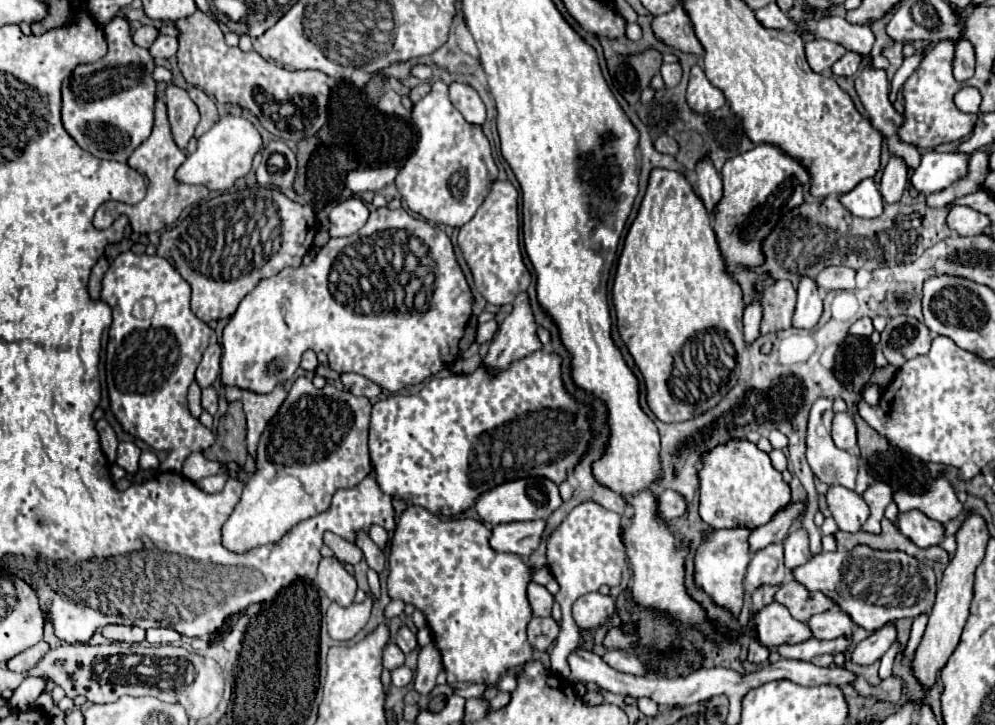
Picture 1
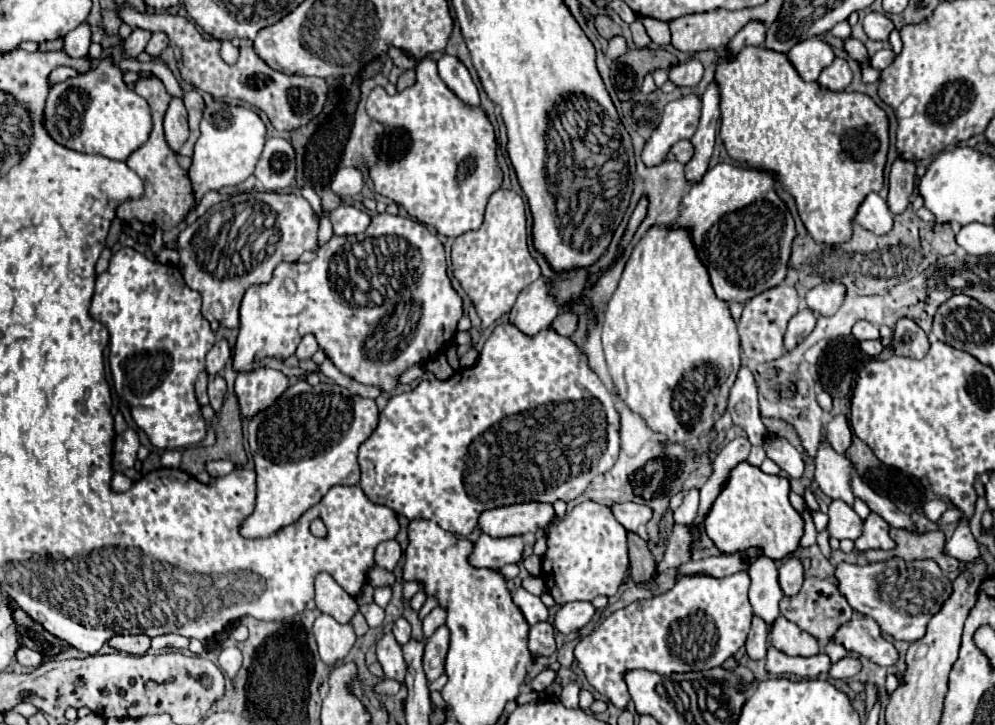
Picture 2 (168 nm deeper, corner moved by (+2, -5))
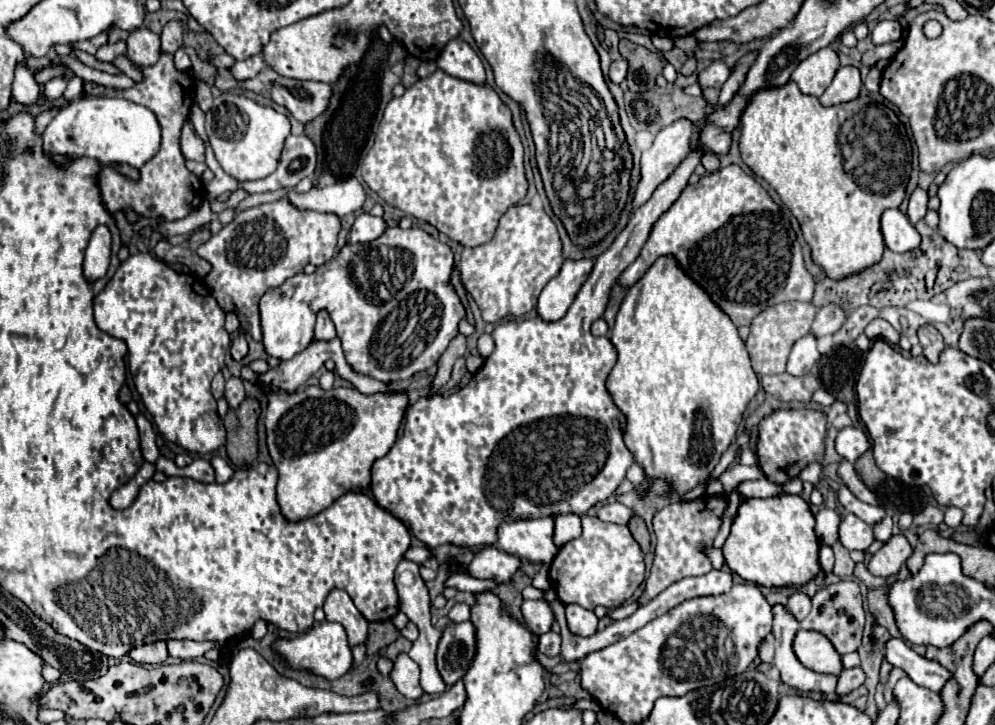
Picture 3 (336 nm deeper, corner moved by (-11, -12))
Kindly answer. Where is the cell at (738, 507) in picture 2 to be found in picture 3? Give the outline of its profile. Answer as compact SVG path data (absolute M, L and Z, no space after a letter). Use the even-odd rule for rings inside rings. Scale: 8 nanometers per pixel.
M792 494L742 502L722 552L734 574L766 588L806 586L820 572L820 542L814 532L814 516L802 498Z

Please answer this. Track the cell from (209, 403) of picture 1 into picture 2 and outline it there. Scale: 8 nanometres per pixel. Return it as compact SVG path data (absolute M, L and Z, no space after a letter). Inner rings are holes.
M211 377L209 379L209 405L213 407L213 411L217 413L221 409L221 403L223 403L223 397L225 397L225 379L223 377Z

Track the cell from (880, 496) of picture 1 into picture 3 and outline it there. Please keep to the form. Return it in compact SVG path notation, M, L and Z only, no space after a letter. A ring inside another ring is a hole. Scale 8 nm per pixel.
M898 534L898 536L892 536L874 556L872 560L868 562L868 570L874 574L874 576L880 576L880 578L888 578L888 576L894 576L900 572L900 568L906 564L906 560L910 558L912 554L912 546L908 544L908 540Z

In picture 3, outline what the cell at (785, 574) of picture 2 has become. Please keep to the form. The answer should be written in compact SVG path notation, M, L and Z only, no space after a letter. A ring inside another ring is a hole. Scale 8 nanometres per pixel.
M794 592L794 594L788 598L788 606L786 606L786 608L788 608L788 612L800 622L800 620L804 620L804 618L808 616L812 604L810 604L810 598L808 598L806 594Z

